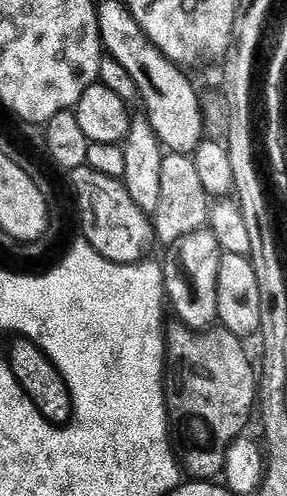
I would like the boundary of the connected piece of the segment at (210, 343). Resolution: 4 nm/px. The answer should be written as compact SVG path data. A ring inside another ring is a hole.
M174 323L165 330L165 356L174 373L172 397L195 417L186 429L190 441L202 441L206 449L181 449L176 456L185 472L194 479L214 479L223 472L226 448L243 432L246 420L255 408L259 378L250 366L250 357L242 346L243 338L221 327L207 331Z

